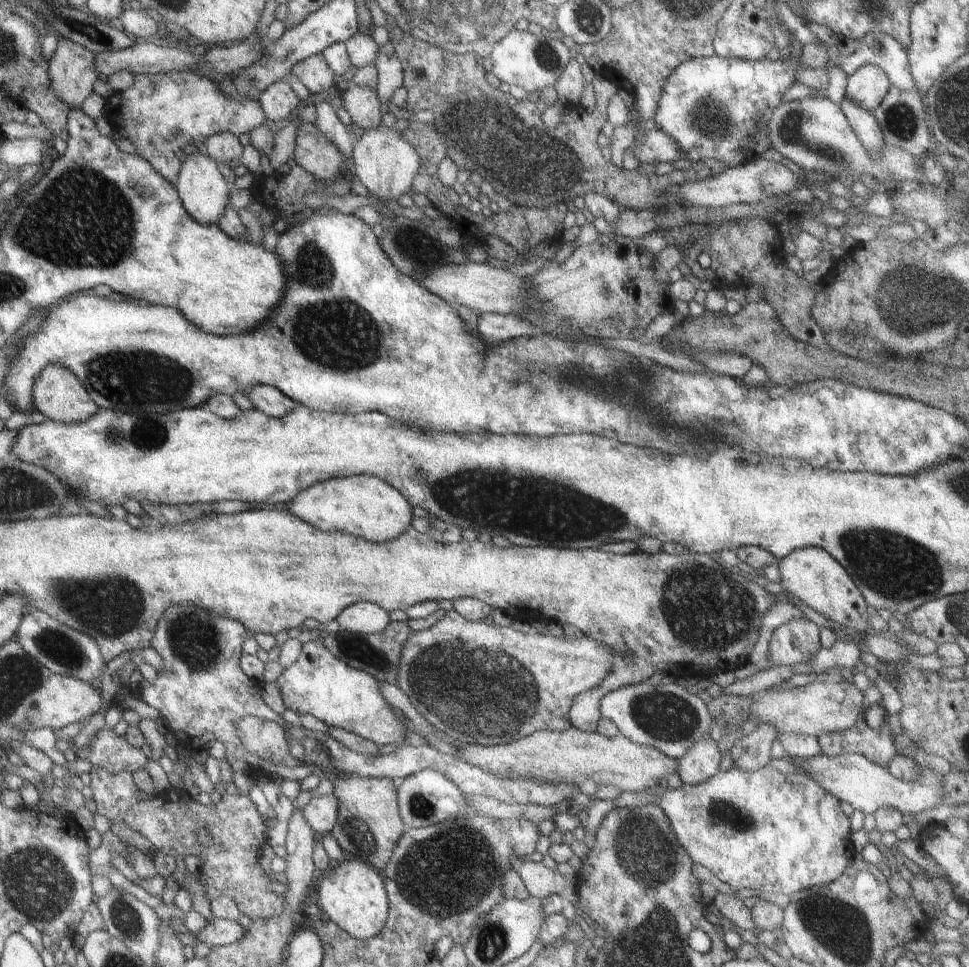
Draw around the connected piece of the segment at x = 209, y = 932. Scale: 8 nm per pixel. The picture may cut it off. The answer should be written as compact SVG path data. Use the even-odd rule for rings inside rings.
M214 918L210 922L204 922L195 936L198 941L205 942L212 948L230 945L246 934L247 928L244 928L238 920Z

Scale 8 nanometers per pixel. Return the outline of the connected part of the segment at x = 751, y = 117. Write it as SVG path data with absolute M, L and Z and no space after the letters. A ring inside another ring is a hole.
M717 55L712 57L697 57L686 60L682 62L682 65L679 65L677 69L674 70L673 74L670 74L670 77L666 80L664 84L660 101L657 105L657 110L655 116L653 117L656 122L656 128L660 131L668 134L671 138L674 138L678 142L679 148L684 152L684 158L689 160L712 160L721 161L725 163L729 168L730 167L739 167L740 165L749 163L752 160L762 158L761 154L766 152L771 147L769 146L769 137L768 135L768 126L771 115L774 113L774 110L779 106L780 99L783 94L795 83L794 75L796 71L802 69L801 62L796 61L770 61L769 59L760 60L760 61L744 61L737 59L726 59L718 57Z

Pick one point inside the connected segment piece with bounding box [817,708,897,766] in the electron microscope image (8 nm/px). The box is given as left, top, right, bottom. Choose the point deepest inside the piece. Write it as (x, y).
(876, 745)

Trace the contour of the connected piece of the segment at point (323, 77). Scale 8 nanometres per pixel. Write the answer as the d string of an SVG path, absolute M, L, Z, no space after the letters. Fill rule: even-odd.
M321 54L311 55L298 62L288 73L294 75L310 91L320 93L328 91L334 84L334 74L327 68Z

